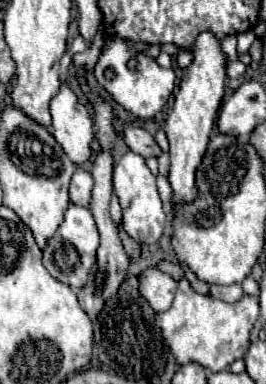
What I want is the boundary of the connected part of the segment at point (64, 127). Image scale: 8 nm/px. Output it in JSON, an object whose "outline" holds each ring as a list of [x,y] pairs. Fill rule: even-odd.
{"outline":[[[62,76],[58,94],[50,100],[52,114],[52,136],[60,142],[64,152],[74,164],[82,164],[90,158],[90,142],[94,140],[92,116]]]}

